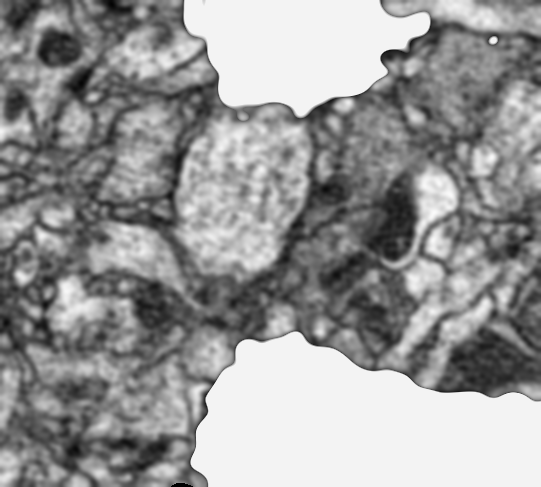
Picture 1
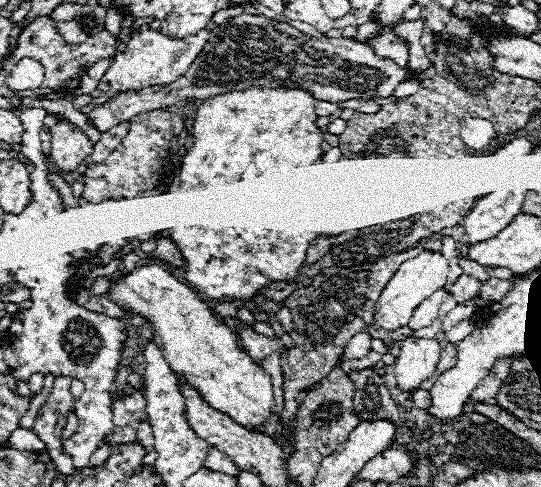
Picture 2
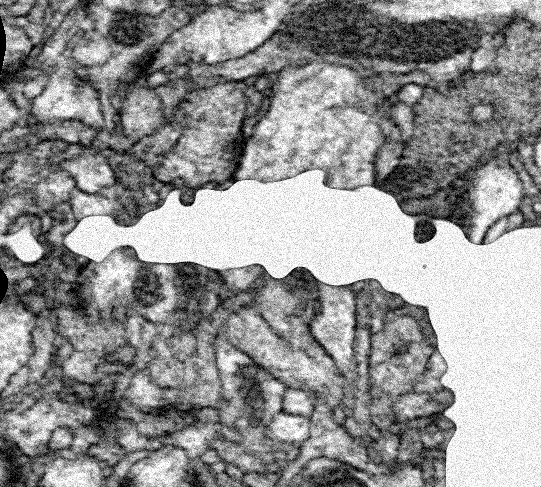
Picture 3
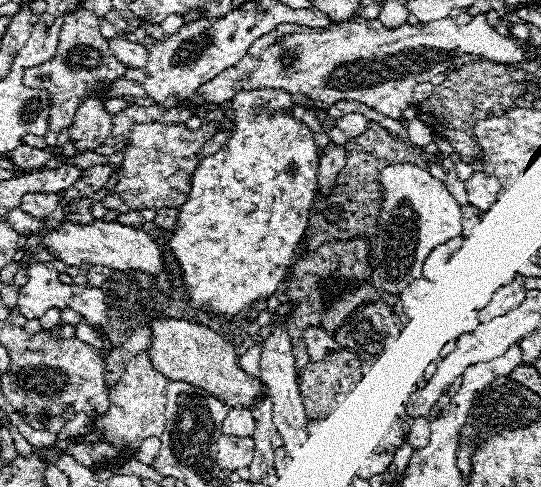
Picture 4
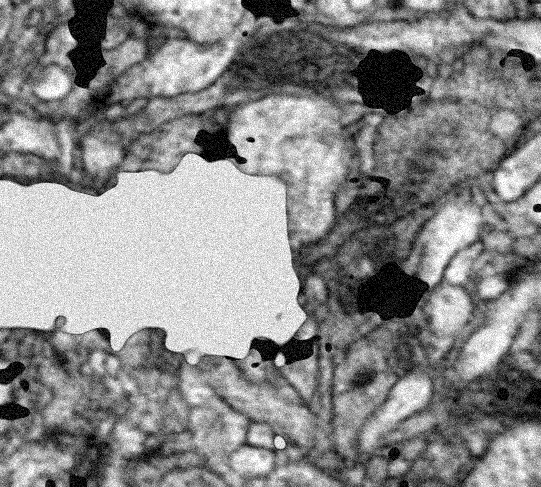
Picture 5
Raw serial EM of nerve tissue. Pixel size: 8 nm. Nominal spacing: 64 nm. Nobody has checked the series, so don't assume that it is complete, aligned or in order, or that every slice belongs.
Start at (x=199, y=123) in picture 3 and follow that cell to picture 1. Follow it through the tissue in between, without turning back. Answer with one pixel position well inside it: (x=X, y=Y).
(x=146, y=142)

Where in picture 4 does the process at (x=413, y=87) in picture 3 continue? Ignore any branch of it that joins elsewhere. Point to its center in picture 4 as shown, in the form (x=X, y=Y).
(x=352, y=125)

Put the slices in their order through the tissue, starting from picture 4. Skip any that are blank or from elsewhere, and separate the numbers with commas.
4, 1, 3, 5, 2

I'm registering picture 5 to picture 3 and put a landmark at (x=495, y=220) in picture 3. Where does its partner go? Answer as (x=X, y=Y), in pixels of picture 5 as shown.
(x=457, y=249)

